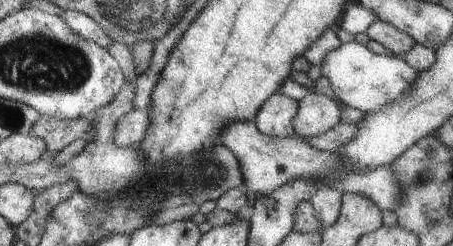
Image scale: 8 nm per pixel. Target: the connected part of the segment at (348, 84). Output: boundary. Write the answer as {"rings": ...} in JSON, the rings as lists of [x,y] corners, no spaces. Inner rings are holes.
{"rings":[[[355,41],[343,43],[335,51],[329,51],[320,67],[320,75],[329,79],[334,97],[346,106],[364,111],[366,114],[379,113],[379,109],[383,109],[385,105],[399,101],[415,85],[419,77],[419,71],[412,69],[405,59],[373,53],[368,47]]]}

